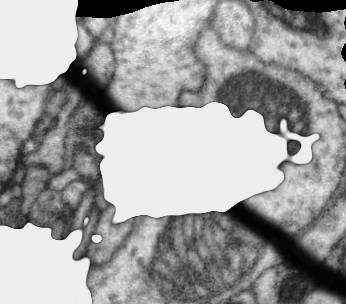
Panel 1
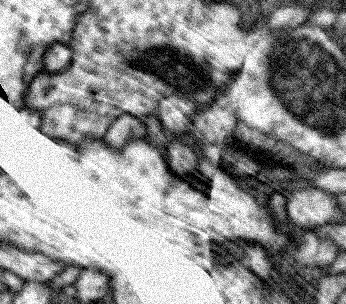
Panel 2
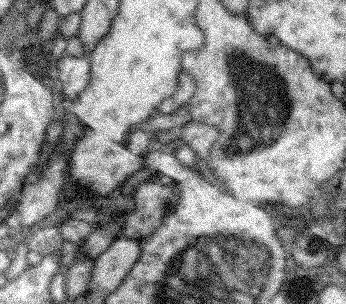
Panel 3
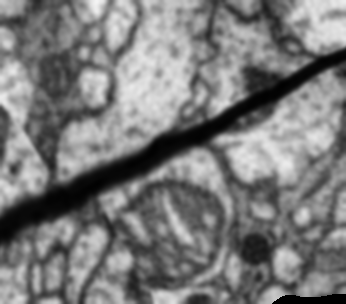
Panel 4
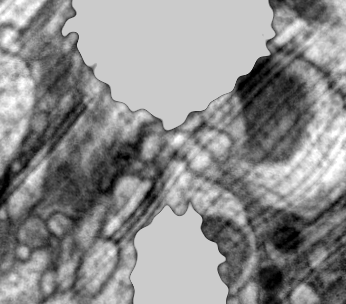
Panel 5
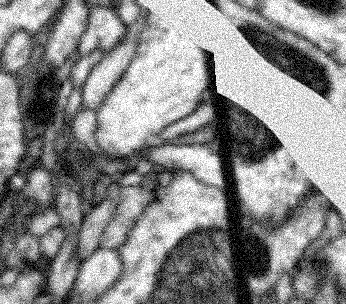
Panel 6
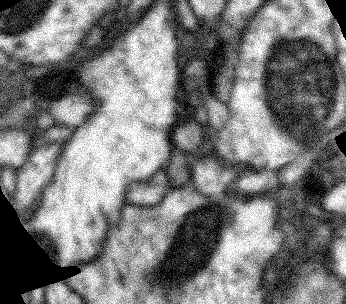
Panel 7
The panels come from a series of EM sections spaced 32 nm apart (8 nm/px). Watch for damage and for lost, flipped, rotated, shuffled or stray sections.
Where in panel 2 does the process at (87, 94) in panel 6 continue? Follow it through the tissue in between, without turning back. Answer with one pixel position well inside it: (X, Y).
(27, 266)

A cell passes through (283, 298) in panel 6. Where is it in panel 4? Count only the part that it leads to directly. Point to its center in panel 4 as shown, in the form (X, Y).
(302, 216)

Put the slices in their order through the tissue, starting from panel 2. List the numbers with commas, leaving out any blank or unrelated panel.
2, 7, 4, 3, 5, 1, 6

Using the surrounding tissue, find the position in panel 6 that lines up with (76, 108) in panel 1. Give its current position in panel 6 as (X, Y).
(55, 152)

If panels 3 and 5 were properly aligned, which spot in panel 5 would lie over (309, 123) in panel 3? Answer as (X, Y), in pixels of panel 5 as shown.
(319, 138)

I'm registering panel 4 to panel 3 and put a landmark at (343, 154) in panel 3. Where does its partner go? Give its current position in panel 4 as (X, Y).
(338, 128)

